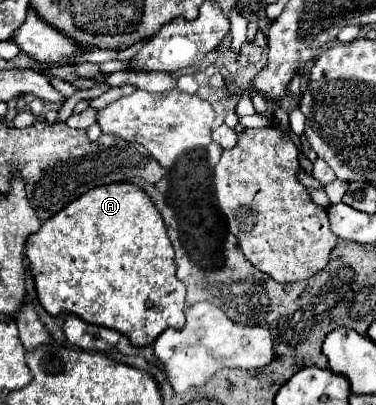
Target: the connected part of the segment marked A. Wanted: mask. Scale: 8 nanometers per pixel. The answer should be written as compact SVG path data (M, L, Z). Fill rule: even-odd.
M114 182L84 196L48 218L26 242L26 256L36 280L38 300L52 316L74 314L84 322L106 326L128 336L134 346L152 344L166 328L184 326L186 286L178 280L174 248L164 220L152 200L132 182Z

